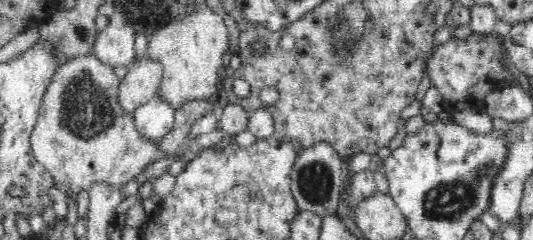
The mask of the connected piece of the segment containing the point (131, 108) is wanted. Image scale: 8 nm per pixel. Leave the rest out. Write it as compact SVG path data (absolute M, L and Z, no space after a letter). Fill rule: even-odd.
M147 54L129 65L127 75L120 80L117 101L131 114L158 95L162 81L163 67L159 61L151 61Z

